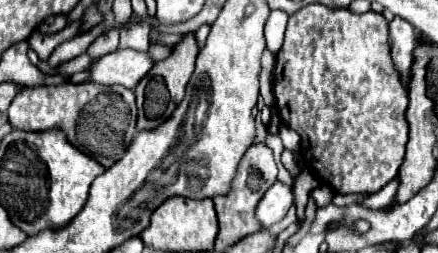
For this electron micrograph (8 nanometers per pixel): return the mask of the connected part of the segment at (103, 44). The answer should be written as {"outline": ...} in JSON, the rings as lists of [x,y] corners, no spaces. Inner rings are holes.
{"outline":[[[109,30],[107,34],[103,34],[103,36],[99,36],[91,46],[89,46],[89,50],[87,50],[87,54],[89,56],[93,56],[93,58],[101,58],[103,54],[111,54],[111,52],[115,52],[117,50],[117,46],[119,46],[119,30]]]}

